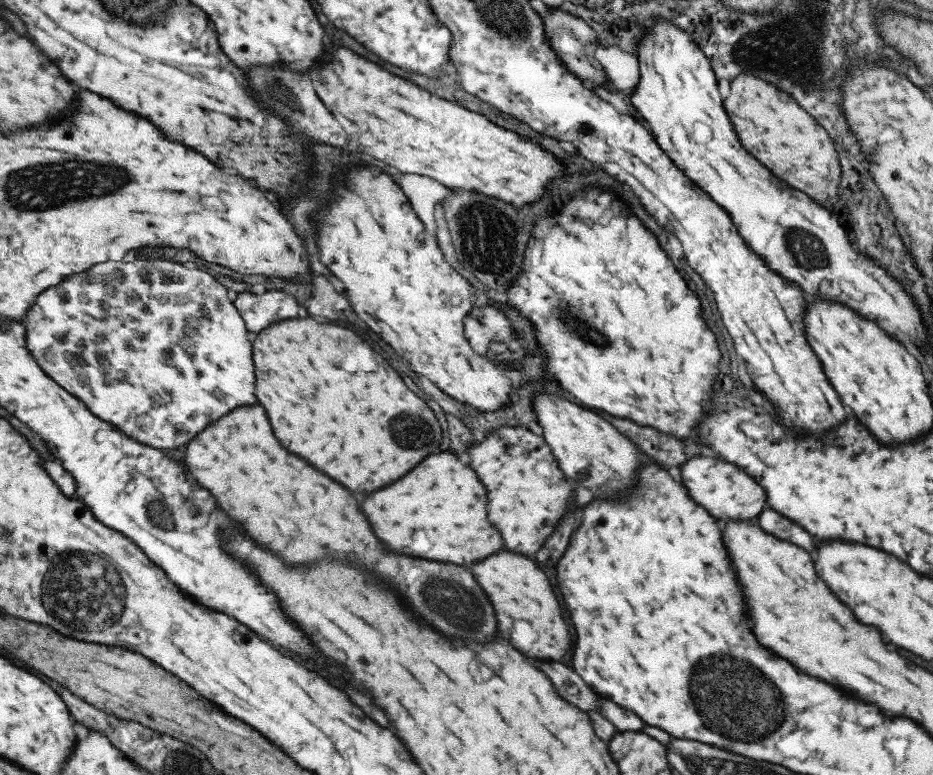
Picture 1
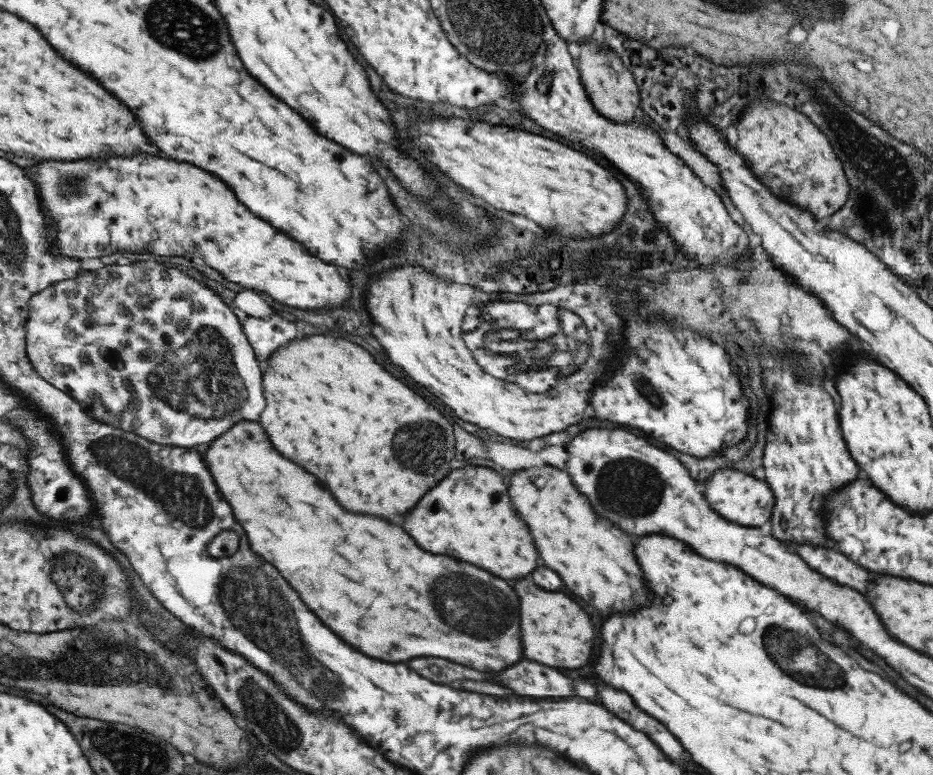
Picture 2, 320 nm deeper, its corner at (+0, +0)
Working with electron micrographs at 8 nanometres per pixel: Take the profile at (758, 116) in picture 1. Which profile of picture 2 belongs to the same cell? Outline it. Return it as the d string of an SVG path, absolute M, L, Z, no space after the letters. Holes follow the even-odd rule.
M751 102L737 122L735 152L743 156L751 172L779 200L791 200L819 220L831 216L847 200L847 179L827 138L799 112L771 102Z

